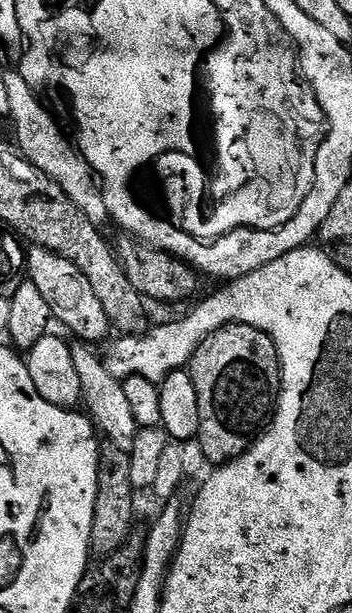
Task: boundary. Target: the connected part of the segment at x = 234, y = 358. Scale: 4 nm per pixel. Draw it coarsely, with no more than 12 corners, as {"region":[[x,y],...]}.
{"region":[[207,335],[187,371],[201,453],[220,467],[270,424],[281,392],[272,339]]}

